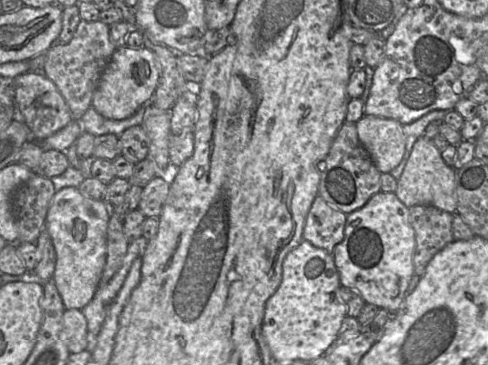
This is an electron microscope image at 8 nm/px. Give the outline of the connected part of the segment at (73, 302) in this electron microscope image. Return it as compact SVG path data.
M78 187L62 188L52 198L44 229L55 249L56 264L52 279L65 309L83 309L98 288L106 264L110 215L111 209L104 200L89 198Z

